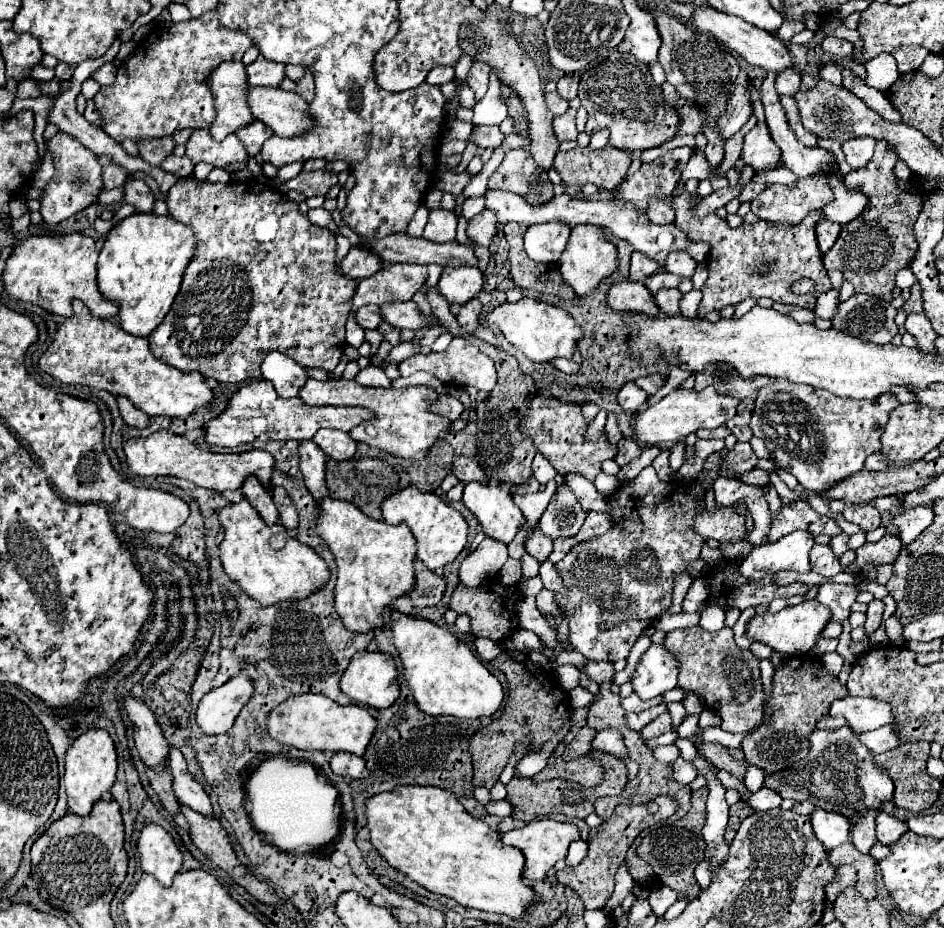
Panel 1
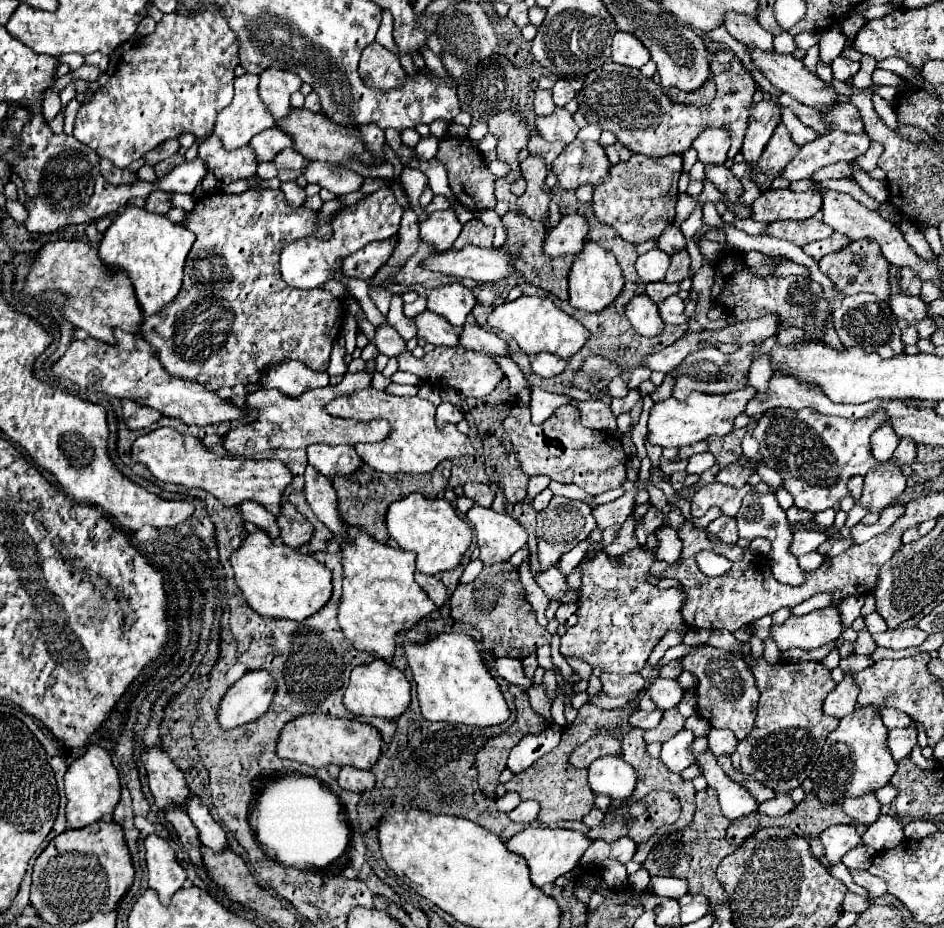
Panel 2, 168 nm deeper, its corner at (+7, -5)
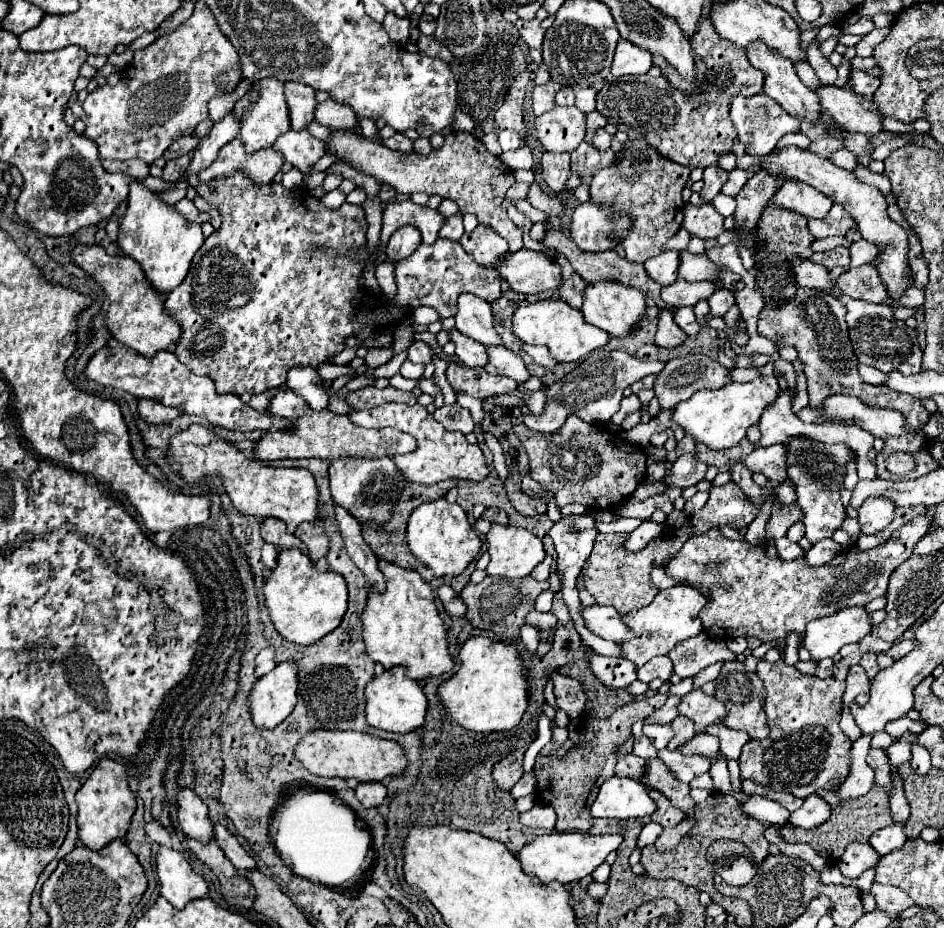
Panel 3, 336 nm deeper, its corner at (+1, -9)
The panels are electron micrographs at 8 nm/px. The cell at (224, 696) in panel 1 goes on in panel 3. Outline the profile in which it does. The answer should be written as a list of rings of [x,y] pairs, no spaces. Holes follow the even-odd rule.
[[[280,663],[276,669],[266,673],[254,683],[250,693],[252,721],[260,729],[276,727],[292,713],[298,691],[298,665]]]

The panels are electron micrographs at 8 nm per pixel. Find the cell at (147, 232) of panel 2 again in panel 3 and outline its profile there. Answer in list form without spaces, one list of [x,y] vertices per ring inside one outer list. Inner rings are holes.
[[[140,181],[130,183],[128,199],[128,211],[120,221],[118,245],[124,255],[130,255],[142,265],[154,289],[158,289],[160,293],[168,293],[184,281],[192,257],[202,247],[202,227],[198,223],[186,221],[172,205],[166,205],[156,191],[144,187]]]

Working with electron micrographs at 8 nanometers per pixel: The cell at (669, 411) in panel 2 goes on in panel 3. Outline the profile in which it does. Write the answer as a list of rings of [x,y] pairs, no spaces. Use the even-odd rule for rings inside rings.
[[[768,375],[756,377],[748,383],[730,383],[716,391],[698,391],[688,401],[676,405],[672,419],[696,441],[708,445],[710,449],[734,447],[746,437],[748,427],[758,425],[762,411],[776,401],[778,389],[778,379],[774,375]]]

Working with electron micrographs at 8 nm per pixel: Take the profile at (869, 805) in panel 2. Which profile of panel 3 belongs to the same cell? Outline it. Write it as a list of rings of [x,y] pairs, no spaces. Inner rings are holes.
[[[868,751],[866,763],[868,763],[868,765],[874,769],[874,773],[876,773],[874,783],[876,783],[876,785],[882,785],[882,787],[886,787],[886,789],[890,789],[890,767],[888,767],[888,761],[886,761],[886,753],[884,753],[884,751]]]

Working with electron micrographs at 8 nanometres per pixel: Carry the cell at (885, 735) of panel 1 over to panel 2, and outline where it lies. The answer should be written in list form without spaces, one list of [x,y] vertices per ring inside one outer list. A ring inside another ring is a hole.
[[[906,727],[906,729],[890,729],[888,731],[888,739],[886,739],[886,745],[892,753],[892,757],[896,761],[908,757],[908,753],[912,751],[912,747],[916,745],[916,727]]]

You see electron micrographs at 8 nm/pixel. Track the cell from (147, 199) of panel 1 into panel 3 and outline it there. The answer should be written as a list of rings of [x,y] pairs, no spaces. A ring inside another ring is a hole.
[[[182,199],[182,201],[178,201],[174,207],[176,207],[188,221],[194,221],[194,223],[206,223],[206,221],[212,219],[208,213],[198,211],[190,199]]]

